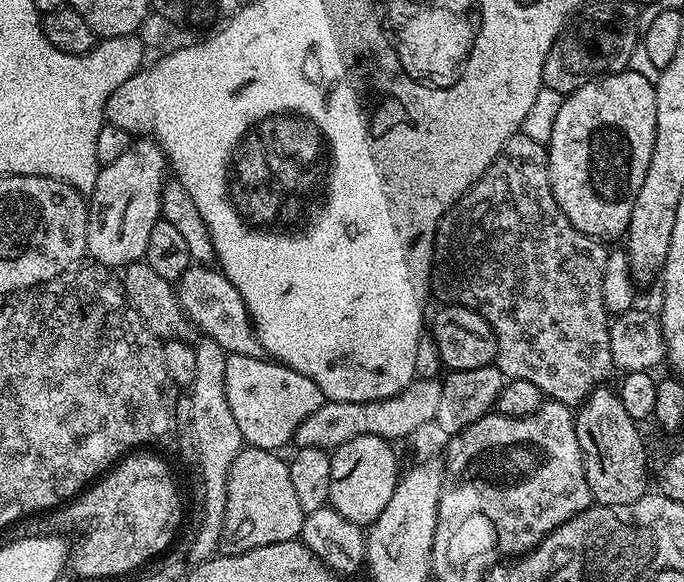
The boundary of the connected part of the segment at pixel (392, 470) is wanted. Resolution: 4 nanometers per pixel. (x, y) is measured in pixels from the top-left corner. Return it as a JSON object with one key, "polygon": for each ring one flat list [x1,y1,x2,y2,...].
{"polygon":[[359,436,350,438,350,442,342,442,342,446,338,446,331,453,328,504,334,510,338,510,342,518,350,518,350,522,361,526,371,526,378,518,378,514,386,510,390,497,394,495,396,482,402,475,402,467,400,468,399,462,396,461,396,452,392,448,395,447,389,441,377,436]]}

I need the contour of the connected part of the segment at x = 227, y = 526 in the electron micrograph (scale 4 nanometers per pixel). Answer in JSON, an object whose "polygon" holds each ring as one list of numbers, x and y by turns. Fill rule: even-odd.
{"polygon":[[245,446,228,472,228,505,224,508,222,548,227,555,299,537,306,513,298,503,288,460,266,448]]}

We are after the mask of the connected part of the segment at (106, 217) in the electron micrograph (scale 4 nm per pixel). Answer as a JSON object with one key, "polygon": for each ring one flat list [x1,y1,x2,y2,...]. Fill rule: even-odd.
{"polygon":[[140,138,131,144,122,154,122,158,101,167,98,178,94,182,94,190,87,197,88,225,86,226,87,255,93,256,100,264,108,268,123,270,130,264,143,261,146,254,146,241,150,238,150,230,162,219,160,214,160,195,166,183,166,157,159,143,152,138]]}

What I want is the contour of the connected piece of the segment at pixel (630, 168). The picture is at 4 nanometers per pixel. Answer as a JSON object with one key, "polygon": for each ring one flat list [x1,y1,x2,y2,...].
{"polygon":[[610,72,567,93,546,145,550,186,562,214,582,234,609,242,628,231,638,190,646,182,656,133,656,85,641,74]]}

